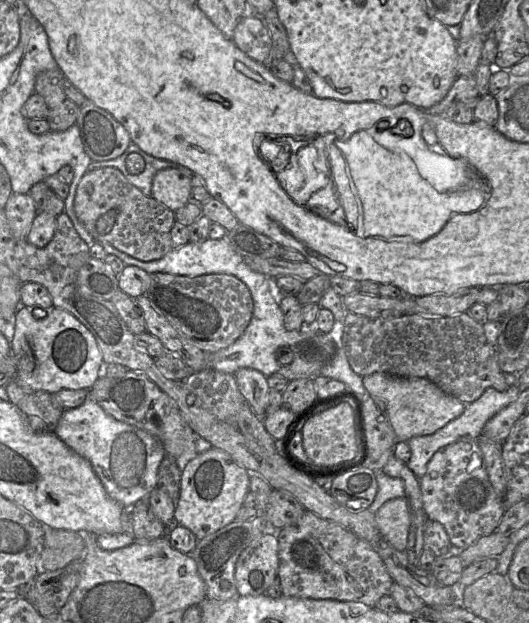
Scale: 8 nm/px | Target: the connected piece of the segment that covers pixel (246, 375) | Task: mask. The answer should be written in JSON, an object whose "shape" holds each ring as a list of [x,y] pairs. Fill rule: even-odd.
{"shape":[[[242,368],[235,374],[238,389],[249,404],[253,412],[260,418],[266,415],[267,397],[270,388],[267,377],[261,372]]]}

